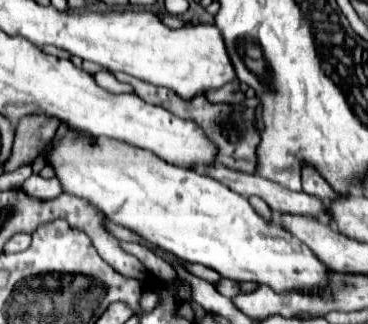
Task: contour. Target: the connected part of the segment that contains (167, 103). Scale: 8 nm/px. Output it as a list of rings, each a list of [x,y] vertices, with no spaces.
[[[118,72],[116,78],[120,82],[130,84],[134,88],[134,94],[138,94],[144,102],[162,106],[164,110],[172,112],[178,118],[184,118],[184,120],[190,118],[190,120],[194,120],[204,130],[206,138],[216,144],[216,148],[218,148],[216,162],[222,162],[224,166],[228,166],[232,170],[246,172],[246,174],[254,174],[258,170],[256,148],[260,144],[260,130],[256,128],[256,110],[254,108],[248,108],[246,104],[236,104],[236,106],[232,106],[232,104],[212,104],[212,102],[206,100],[206,96],[196,96],[196,98],[192,98],[188,102],[188,100],[178,98],[168,88],[158,88],[158,86],[140,82],[138,78],[132,78],[132,76],[124,74],[124,72]]]

